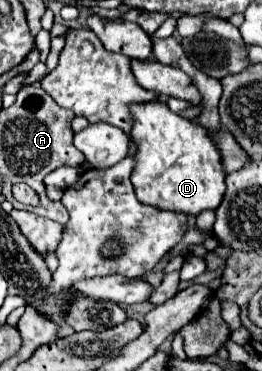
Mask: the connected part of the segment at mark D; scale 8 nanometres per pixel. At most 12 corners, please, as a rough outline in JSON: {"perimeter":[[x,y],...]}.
{"perimeter":[[132,107],[138,201],[192,217],[226,183],[202,125]]}

